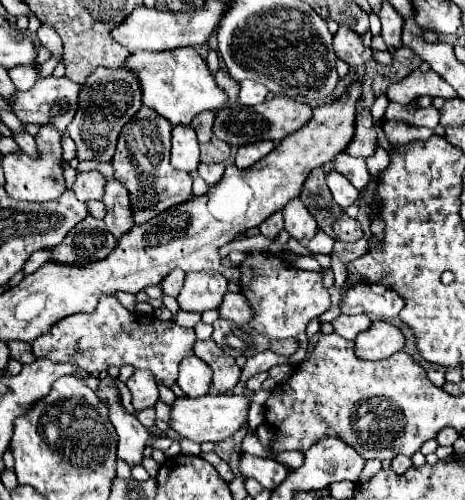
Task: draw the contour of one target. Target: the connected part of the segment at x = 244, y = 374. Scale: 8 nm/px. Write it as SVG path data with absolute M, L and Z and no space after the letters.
M272 253L247 254L243 263L239 265L239 269L241 269L241 277L239 277L241 293L245 295L249 309L253 313L249 325L265 337L275 337L275 339L295 337L299 341L299 349L289 357L279 355L271 349L265 349L265 351L249 357L243 371L241 371L241 383L245 383L251 375L269 371L275 365L291 363L291 361L301 363L307 353L305 327L311 319L319 317L321 313L325 313L329 309L331 299L329 299L329 293L323 289L321 275L317 271L295 269L295 267L283 263L283 259L279 259Z

